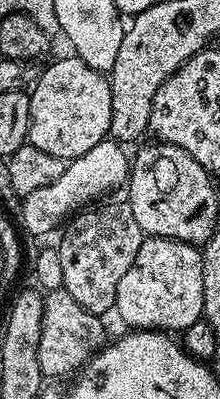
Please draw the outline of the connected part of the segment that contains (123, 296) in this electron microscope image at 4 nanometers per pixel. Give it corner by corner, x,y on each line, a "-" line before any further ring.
146,237
135,264
119,280
115,314
133,330
180,332
202,321
204,313
202,251
190,242

